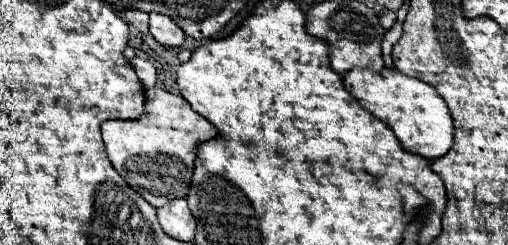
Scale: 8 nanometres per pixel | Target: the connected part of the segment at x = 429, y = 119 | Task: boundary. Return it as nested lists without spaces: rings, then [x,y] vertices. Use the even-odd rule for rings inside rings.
[[[352,69],[346,71],[344,75],[344,87],[350,91],[358,103],[376,115],[378,119],[386,121],[392,131],[396,133],[400,143],[407,151],[418,153],[426,159],[438,159],[442,157],[450,147],[452,147],[452,135],[454,135],[454,125],[448,107],[440,99],[440,95],[424,81],[416,77],[406,77],[404,73],[396,69],[382,69],[382,71],[368,71],[368,69]],[[418,105],[418,127],[416,125],[404,125],[404,117],[412,117],[412,107]]]

